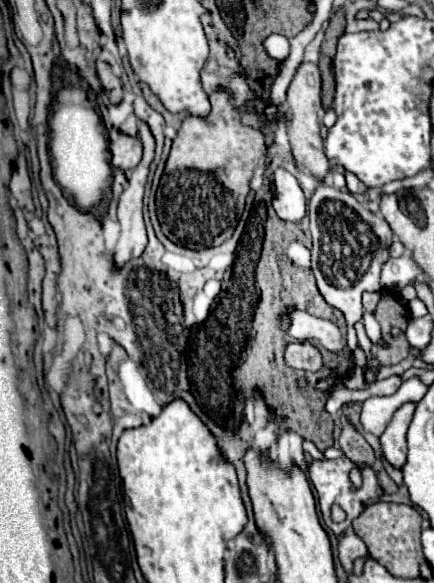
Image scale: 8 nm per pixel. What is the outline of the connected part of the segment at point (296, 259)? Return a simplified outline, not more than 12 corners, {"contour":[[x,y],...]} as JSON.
{"contour":[[292,244],[288,248],[288,258],[294,264],[308,266],[310,250]]}

